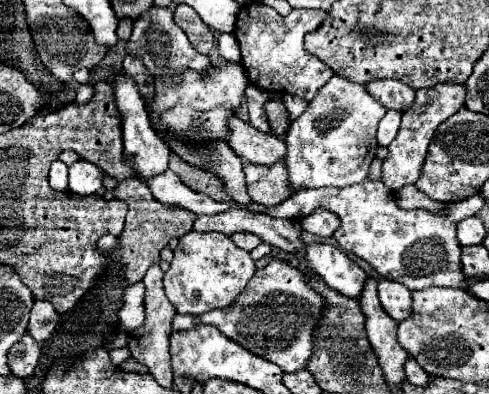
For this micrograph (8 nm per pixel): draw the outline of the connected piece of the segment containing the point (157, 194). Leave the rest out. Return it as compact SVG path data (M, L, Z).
M172 170L162 172L160 176L152 176L152 180L146 180L146 184L158 202L190 210L196 216L214 216L238 206L234 202L216 202L200 192L192 192Z

